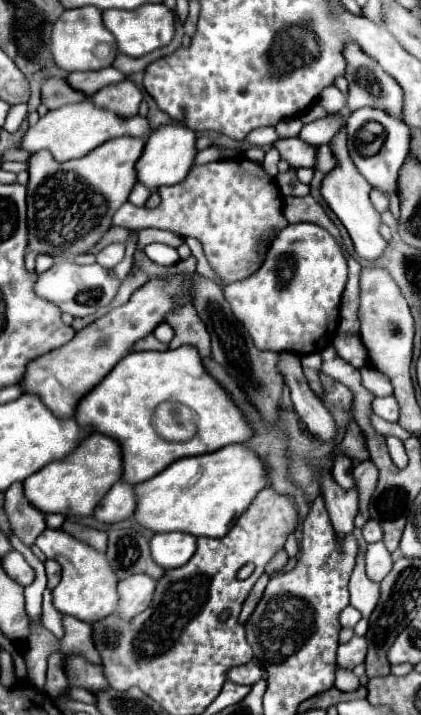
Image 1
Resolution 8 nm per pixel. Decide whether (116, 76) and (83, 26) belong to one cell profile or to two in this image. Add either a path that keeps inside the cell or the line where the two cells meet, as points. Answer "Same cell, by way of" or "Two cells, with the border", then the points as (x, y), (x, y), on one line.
Two cells, with the border (67, 74), (73, 72), (102, 70), (103, 68), (112, 67)

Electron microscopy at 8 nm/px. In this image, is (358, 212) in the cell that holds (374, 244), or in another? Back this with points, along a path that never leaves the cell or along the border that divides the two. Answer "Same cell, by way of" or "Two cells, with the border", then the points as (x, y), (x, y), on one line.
Same cell, by way of (365, 228)

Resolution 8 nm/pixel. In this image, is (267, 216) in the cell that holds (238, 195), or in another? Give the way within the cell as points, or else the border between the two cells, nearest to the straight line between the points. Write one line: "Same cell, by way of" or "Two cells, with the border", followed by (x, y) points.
Same cell, by way of (250, 216)

